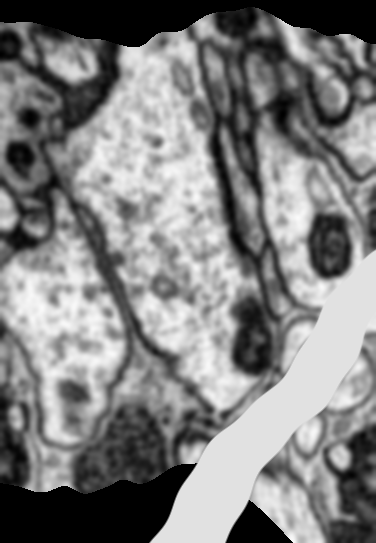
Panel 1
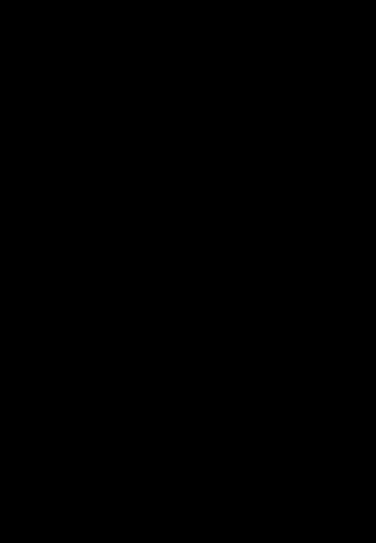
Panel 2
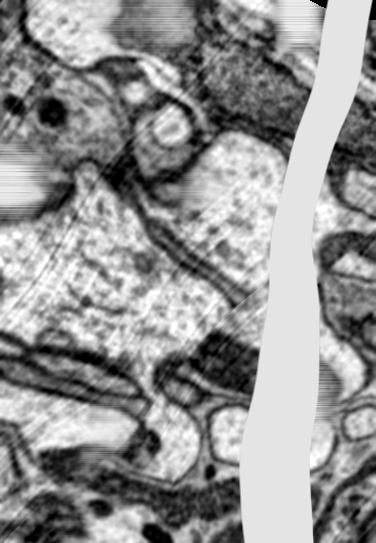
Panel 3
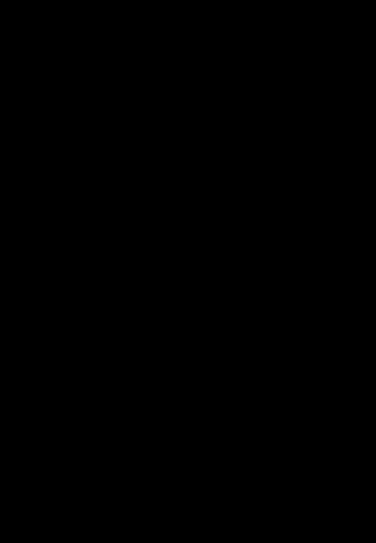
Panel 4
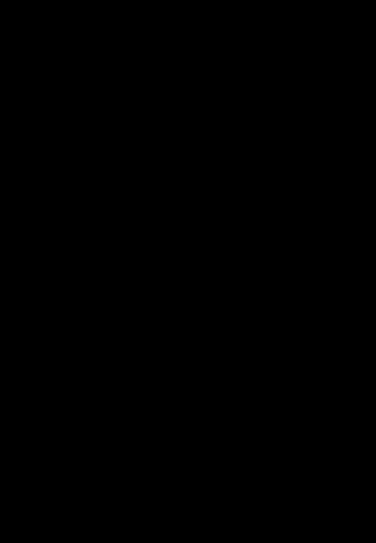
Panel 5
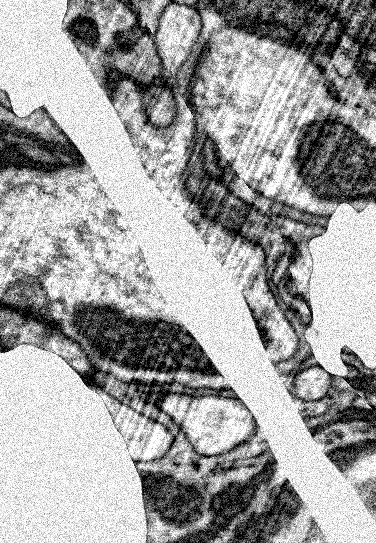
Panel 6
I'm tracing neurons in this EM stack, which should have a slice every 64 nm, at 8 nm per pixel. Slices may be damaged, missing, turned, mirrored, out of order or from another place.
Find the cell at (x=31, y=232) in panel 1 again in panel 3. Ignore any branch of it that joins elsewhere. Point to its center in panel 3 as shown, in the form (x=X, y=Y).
(x=166, y=192)

